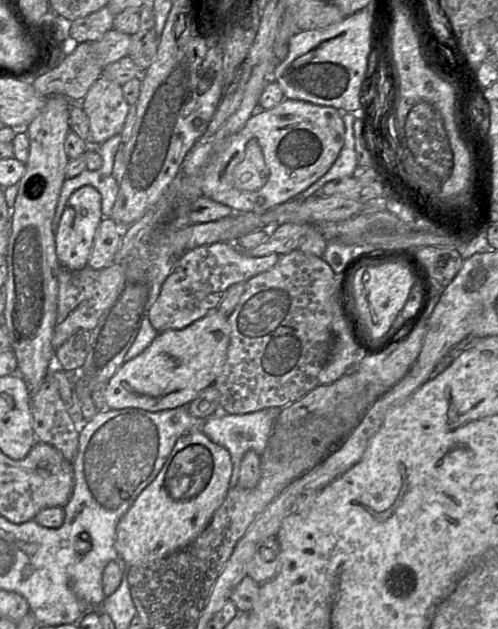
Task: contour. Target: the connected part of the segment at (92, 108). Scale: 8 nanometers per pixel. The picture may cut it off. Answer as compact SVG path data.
M101 76L89 88L81 105L89 119L90 146L100 146L121 134L130 109L122 86Z

